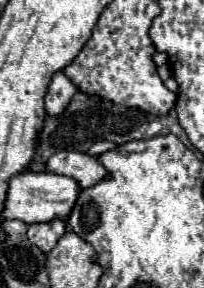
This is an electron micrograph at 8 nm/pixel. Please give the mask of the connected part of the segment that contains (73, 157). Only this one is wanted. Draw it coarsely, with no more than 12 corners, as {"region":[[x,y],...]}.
{"region":[[61,150],[47,172],[73,176],[81,188],[109,178],[97,156]]}

